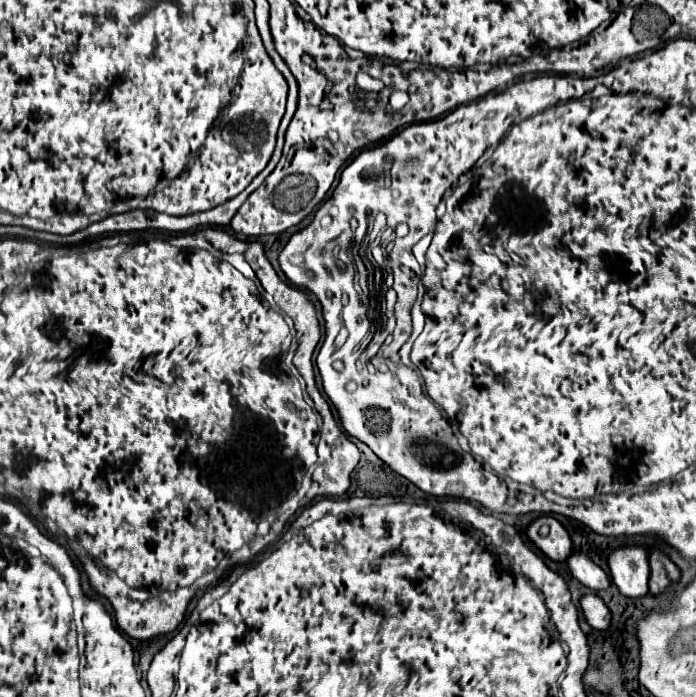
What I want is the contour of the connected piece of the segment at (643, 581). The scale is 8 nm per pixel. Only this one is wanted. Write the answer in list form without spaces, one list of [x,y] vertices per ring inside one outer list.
[[[619,548],[609,556],[611,580],[627,598],[643,598],[649,592],[649,560],[643,548]]]

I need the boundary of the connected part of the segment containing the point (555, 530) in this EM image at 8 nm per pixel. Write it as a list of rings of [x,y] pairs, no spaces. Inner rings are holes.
[[[551,516],[537,518],[527,528],[527,536],[545,556],[555,562],[565,562],[565,558],[573,554],[573,542],[569,532]]]

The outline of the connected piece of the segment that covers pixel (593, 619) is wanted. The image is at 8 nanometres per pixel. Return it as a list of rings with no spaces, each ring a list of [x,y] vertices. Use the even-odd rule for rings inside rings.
[[[587,594],[581,598],[581,608],[585,614],[585,620],[589,622],[589,626],[593,626],[595,630],[609,630],[611,626],[611,612],[609,608],[603,604],[603,600],[595,594]]]

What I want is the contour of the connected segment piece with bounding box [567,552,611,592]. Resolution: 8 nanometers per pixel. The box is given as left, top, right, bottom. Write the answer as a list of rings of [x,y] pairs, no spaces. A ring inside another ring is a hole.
[[[575,552],[567,560],[567,566],[569,566],[571,574],[593,592],[601,592],[601,590],[607,590],[611,586],[609,576],[593,560],[589,560],[587,556],[583,556],[579,552]]]

